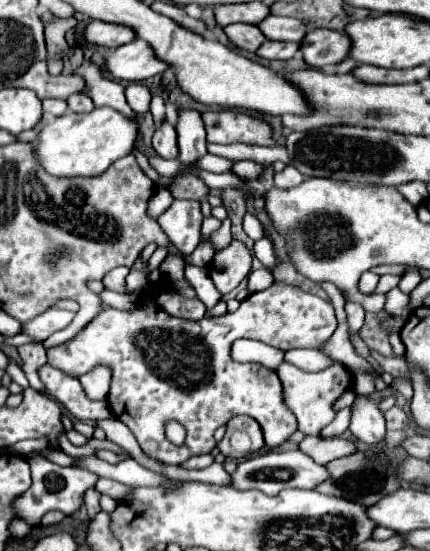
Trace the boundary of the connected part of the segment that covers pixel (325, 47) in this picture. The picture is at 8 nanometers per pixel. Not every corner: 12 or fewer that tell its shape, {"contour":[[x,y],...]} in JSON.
{"contour":[[311,29],[301,43],[303,59],[323,69],[351,51],[343,31]]}

